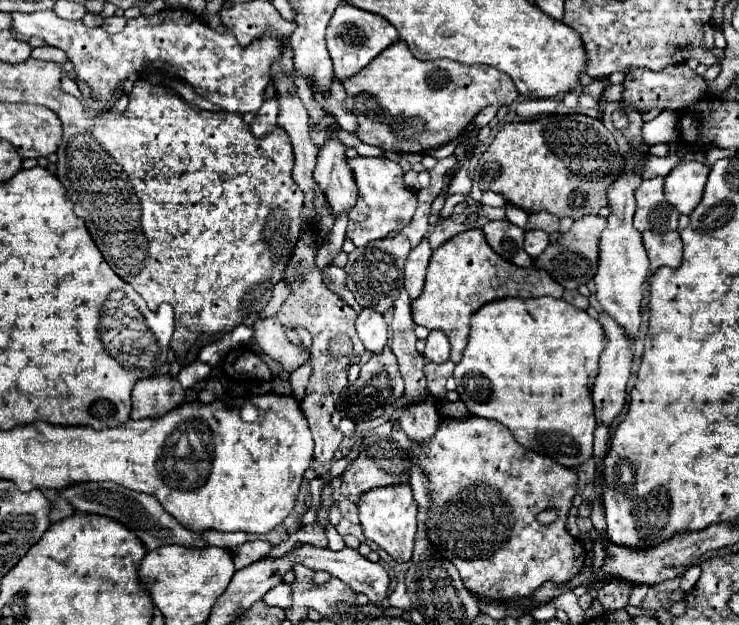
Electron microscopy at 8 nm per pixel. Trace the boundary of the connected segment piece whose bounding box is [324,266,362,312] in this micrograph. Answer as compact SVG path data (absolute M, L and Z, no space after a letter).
M326 266L326 268L324 268L324 284L326 284L338 298L342 298L348 306L352 306L356 312L362 310L362 306L354 300L354 296L352 296L350 290L346 288L346 272L344 272L344 268Z

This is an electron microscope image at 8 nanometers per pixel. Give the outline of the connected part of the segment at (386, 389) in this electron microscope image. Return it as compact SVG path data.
M386 346L382 354L374 354L372 360L368 364L362 366L360 370L360 376L352 386L348 386L346 394L342 396L342 402L340 402L340 414L344 418L350 418L352 422L360 424L360 422L368 422L372 418L378 418L384 414L384 410L394 404L398 398L402 398L404 394L404 380L400 376L400 370L398 370L398 362L396 362L396 356L392 354L392 350Z

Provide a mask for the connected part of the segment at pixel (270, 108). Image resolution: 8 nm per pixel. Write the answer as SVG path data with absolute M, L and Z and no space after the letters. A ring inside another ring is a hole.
M272 98L260 106L254 122L250 124L250 132L254 136L268 136L276 128L276 108L278 108L276 98Z

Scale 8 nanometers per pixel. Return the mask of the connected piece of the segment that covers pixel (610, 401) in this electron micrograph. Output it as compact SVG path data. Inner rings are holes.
M602 312L598 320L604 328L604 336L606 336L608 344L600 354L600 374L598 374L596 384L594 384L594 410L596 410L596 420L598 422L602 422L606 426L612 426L612 422L616 420L616 416L620 414L620 410L626 404L626 384L628 384L628 378L630 378L634 344L630 344L630 338L624 332L624 328L620 328L620 324L616 324L616 320L610 318L606 312Z

